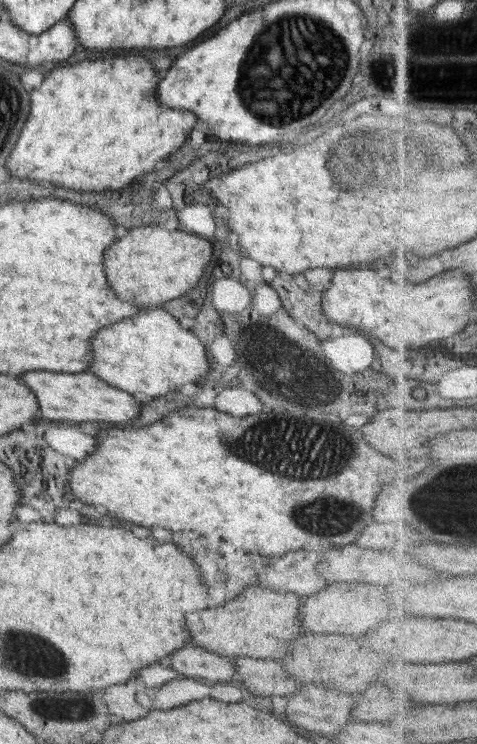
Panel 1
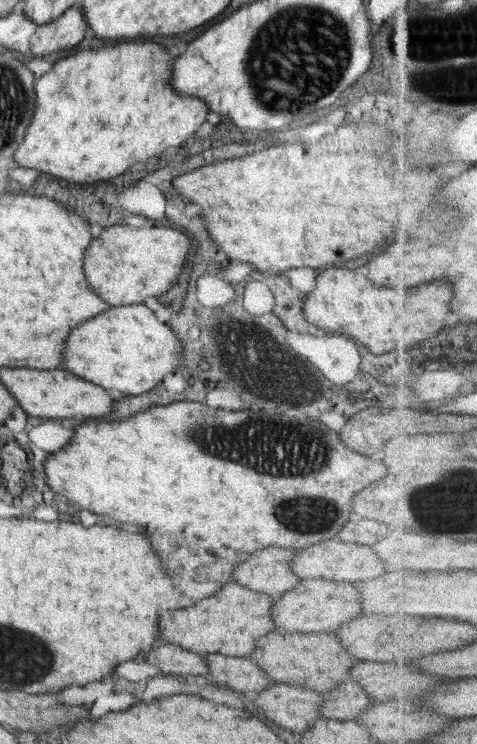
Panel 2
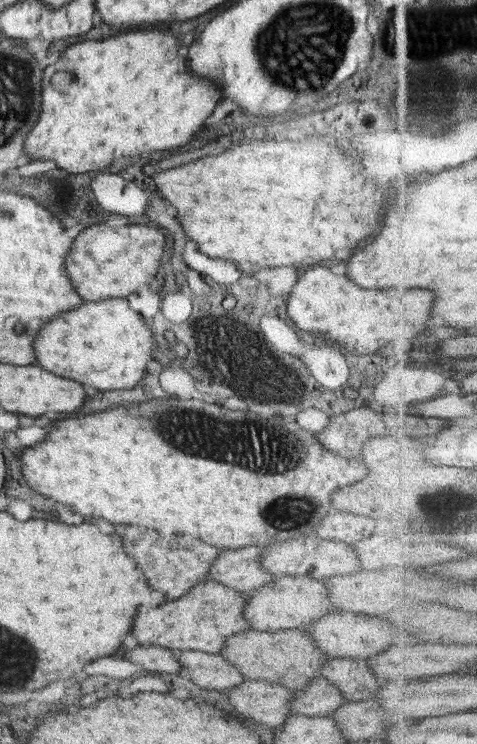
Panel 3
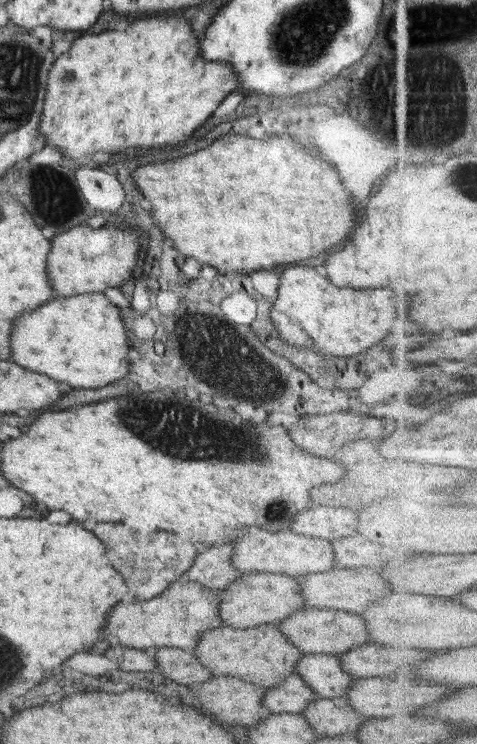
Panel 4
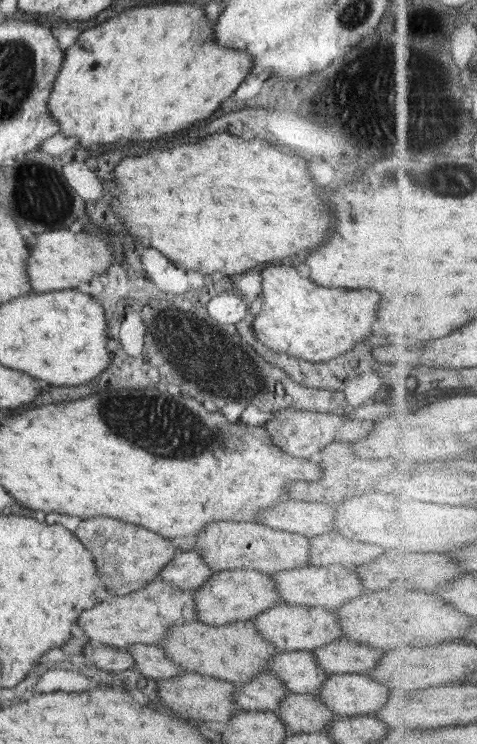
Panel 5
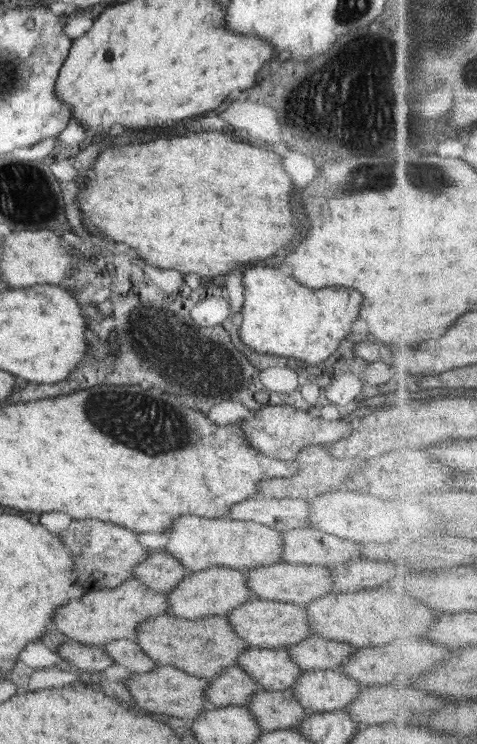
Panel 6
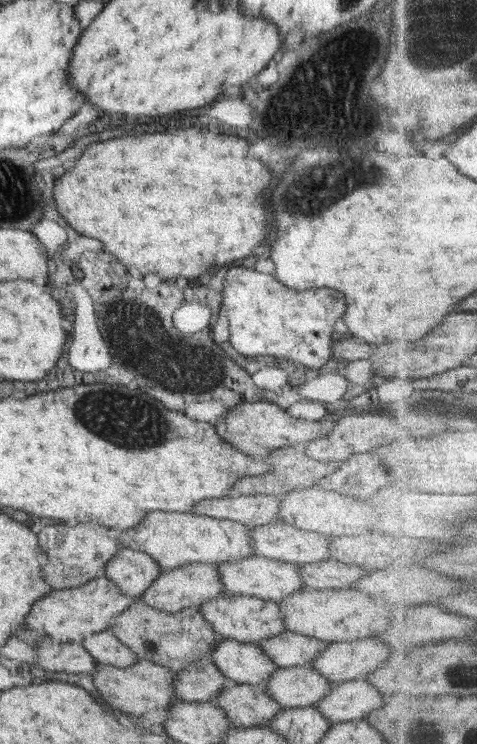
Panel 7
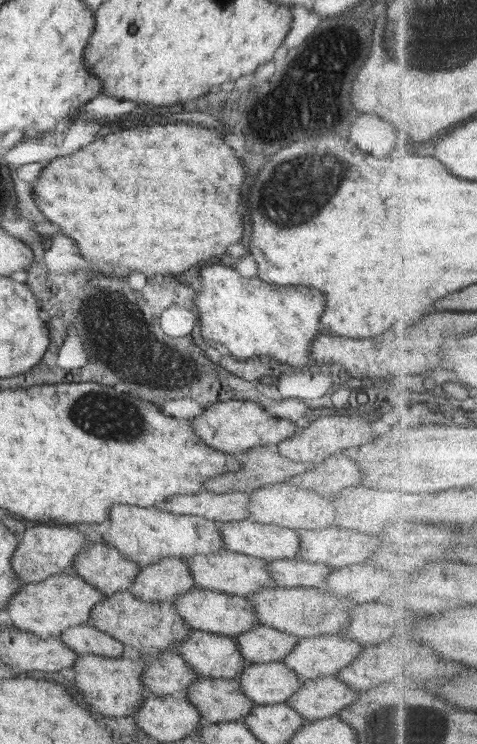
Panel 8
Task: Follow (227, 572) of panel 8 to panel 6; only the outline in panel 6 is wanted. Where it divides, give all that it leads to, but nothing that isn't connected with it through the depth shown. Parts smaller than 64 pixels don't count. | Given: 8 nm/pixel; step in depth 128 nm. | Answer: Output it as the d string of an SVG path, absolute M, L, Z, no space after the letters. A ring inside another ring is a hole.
M279 562L271 566L258 566L252 569L242 569L246 574L246 586L256 594L258 599L267 601L284 601L285 603L296 603L306 605L310 601L328 593L337 592L334 588L330 574L324 572L324 566L289 564Z

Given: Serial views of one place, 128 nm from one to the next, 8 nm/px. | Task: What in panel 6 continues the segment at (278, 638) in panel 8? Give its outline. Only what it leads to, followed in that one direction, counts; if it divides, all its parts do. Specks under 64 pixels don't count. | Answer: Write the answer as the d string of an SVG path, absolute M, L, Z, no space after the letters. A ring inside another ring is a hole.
M308 635L306 639L286 647L292 662L296 662L304 671L338 670L339 666L352 655L358 647L336 640Z

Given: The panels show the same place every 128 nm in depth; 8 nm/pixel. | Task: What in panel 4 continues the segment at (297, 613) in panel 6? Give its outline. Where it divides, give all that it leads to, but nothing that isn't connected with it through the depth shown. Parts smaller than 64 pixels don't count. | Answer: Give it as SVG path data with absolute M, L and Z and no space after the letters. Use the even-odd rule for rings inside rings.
M307 606L288 617L284 617L282 621L275 623L280 632L305 654L324 653L327 655L338 655L358 647L362 642L370 641L370 636L364 634L362 622L360 618L354 618L348 612L338 612L336 609L326 609Z

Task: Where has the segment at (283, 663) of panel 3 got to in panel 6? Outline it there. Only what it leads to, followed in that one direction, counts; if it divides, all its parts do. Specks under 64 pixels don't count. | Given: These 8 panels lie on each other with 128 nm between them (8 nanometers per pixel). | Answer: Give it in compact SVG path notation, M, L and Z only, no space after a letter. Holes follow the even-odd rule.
M166 612L142 621L136 627L136 637L132 640L138 642L142 652L158 665L170 665L202 679L210 679L226 667L238 665L238 655L251 648L232 630L232 624L225 615L185 619Z

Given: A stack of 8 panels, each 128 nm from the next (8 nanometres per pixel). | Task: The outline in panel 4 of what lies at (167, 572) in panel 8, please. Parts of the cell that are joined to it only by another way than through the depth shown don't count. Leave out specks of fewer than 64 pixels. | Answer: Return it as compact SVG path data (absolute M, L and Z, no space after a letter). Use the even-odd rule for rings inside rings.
M254 571L242 573L242 577L238 577L234 583L220 590L218 610L225 626L247 629L266 623L278 623L284 617L305 607L306 600L300 594L300 581L297 576L286 578L278 573Z

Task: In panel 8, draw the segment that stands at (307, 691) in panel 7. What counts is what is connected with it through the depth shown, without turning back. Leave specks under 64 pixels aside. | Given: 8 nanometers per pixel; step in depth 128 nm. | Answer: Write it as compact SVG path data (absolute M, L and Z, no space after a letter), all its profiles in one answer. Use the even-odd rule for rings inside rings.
M280 661L252 663L234 679L240 684L240 692L256 705L284 704L304 683Z

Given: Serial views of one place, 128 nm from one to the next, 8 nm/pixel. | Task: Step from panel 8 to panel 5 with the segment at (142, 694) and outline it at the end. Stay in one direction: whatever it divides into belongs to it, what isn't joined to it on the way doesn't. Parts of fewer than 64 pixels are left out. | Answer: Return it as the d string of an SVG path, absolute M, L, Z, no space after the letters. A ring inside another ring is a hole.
M181 672L177 676L168 678L166 682L158 684L156 699L160 699L162 705L167 706L170 712L177 713L189 721L200 723L216 721L226 724L234 713L240 711L233 702L236 687L238 687L238 684L224 682L216 677Z

